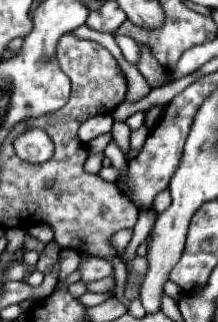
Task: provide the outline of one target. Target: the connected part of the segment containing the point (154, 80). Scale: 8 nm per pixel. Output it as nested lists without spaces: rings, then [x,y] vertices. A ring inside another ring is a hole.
[[[139,45],[141,49],[141,59],[139,59],[139,71],[141,75],[147,79],[147,83],[155,89],[155,87],[161,87],[167,83],[167,71],[153,59],[153,53],[149,47],[145,45]]]

